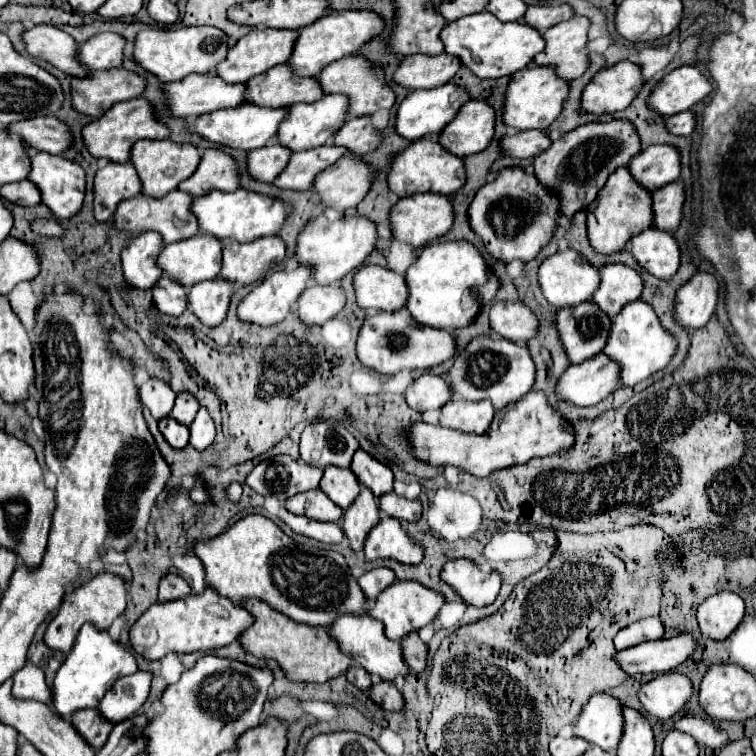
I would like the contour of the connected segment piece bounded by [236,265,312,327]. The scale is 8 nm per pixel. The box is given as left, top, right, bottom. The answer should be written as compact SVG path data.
M300 265L294 271L278 271L278 273L270 273L266 275L266 279L262 279L240 303L238 303L238 321L242 323L254 323L254 325L262 325L262 327L270 327L276 325L280 321L286 319L286 315L290 311L294 311L296 307L296 299L300 297L300 291L304 291L304 287L308 285L308 281L312 279L312 271L308 271L308 267Z

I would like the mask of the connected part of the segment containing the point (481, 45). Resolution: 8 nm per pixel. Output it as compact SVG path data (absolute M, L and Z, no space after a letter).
M486 11L468 15L464 19L458 19L456 23L446 23L440 33L440 39L444 43L444 51L458 57L460 63L480 79L498 79L504 75L512 75L528 67L532 55L544 49L544 39L540 39L540 33L536 33L536 29L520 21L502 23Z

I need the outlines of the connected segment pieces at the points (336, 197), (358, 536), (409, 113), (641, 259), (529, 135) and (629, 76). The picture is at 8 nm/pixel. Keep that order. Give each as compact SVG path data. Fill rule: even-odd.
M344 155L340 161L324 169L314 179L314 191L326 209L346 211L356 207L372 185L372 169L354 155Z
M362 487L360 495L354 499L354 503L344 511L342 517L342 531L350 539L350 547L354 553L360 553L364 547L364 539L368 531L378 523L378 499Z
M446 83L432 91L412 91L398 105L394 129L406 141L416 141L416 139L422 139L428 135L436 135L444 129L444 123L448 123L448 119L452 119L452 115L456 113L456 107L460 107L460 103L466 103L468 99L470 99L468 91L454 83Z
M648 227L640 235L632 237L628 251L640 267L658 279L670 279L678 271L680 249L676 239L666 231Z
M520 131L512 137L500 139L500 155L516 157L516 159L526 159L526 157L536 157L540 151L546 151L550 145L550 139L546 137L544 131Z
M620 61L614 67L598 71L582 91L582 111L604 115L628 107L642 87L640 67L630 61Z

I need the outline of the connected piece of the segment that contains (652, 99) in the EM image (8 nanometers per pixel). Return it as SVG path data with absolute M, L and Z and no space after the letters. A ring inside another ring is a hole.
M684 65L664 75L662 81L658 81L658 85L648 95L646 103L648 109L656 115L672 117L700 103L710 91L712 85L708 77L704 77L696 67Z

